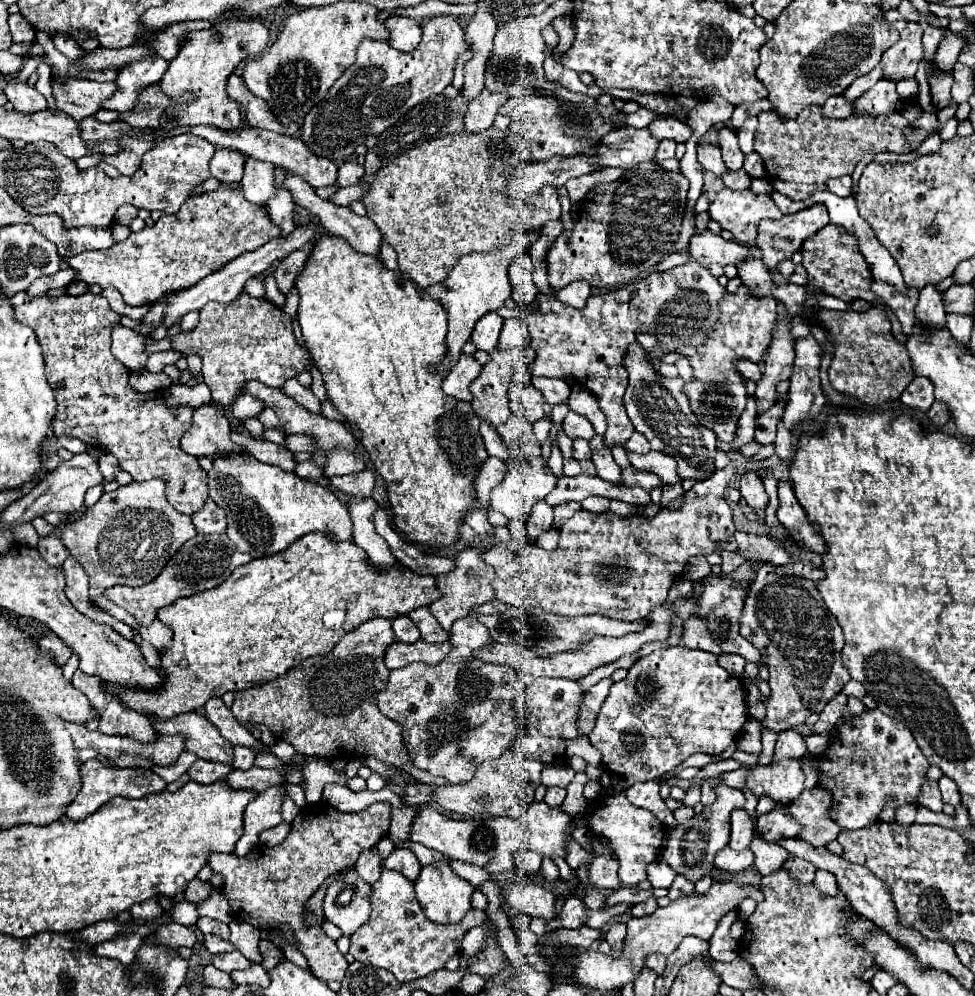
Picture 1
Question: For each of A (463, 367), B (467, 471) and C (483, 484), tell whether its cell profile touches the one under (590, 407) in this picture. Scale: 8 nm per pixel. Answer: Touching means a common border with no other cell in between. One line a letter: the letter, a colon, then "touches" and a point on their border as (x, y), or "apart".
A: apart
B: apart
C: apart

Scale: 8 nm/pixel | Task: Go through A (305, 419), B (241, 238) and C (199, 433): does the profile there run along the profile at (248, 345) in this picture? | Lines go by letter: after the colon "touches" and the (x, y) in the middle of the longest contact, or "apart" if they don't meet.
A: touches (260, 382)
B: apart
C: touches (218, 403)

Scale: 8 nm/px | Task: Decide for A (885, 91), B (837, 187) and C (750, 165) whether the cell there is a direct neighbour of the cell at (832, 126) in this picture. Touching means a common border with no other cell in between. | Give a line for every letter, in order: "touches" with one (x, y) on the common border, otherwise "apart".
A: touches (875, 114)
B: touches (834, 177)
C: touches (762, 161)

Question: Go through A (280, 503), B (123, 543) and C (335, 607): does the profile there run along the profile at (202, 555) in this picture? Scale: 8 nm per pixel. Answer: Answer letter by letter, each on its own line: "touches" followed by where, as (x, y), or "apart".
A: touches (237, 548)
B: touches (140, 586)
C: touches (203, 590)

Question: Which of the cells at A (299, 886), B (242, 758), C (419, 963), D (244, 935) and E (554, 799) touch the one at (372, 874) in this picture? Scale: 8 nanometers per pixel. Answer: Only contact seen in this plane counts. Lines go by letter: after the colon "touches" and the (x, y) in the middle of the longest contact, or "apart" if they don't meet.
A: touches (360, 853)
B: apart
C: touches (379, 877)
D: apart
E: apart

